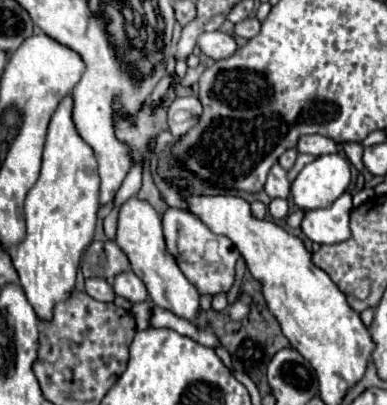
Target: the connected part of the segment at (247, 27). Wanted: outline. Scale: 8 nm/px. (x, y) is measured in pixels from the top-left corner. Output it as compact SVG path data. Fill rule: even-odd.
M250 17L250 19L244 19L240 23L234 25L234 35L236 37L244 37L244 39L252 39L254 35L258 35L260 31L260 23L256 17Z

